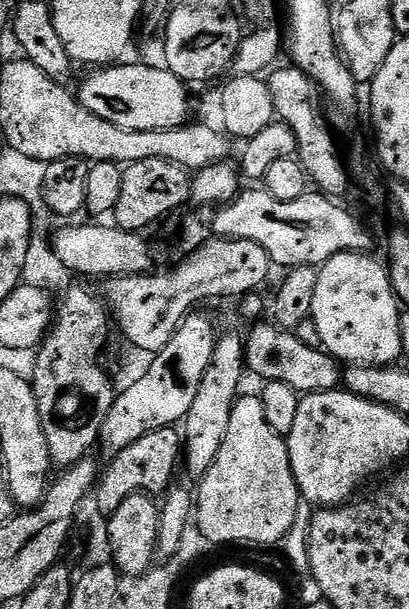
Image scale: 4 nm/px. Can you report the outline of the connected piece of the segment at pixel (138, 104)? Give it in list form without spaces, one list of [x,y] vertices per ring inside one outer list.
[[[144,62],[109,66],[91,76],[77,91],[77,99],[97,118],[121,126],[121,130],[169,130],[182,128],[188,123],[187,111],[191,104],[187,101],[188,85],[177,79],[166,67],[150,68]]]

